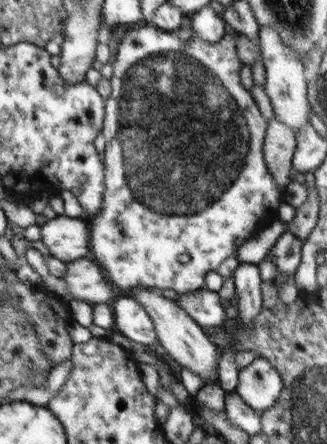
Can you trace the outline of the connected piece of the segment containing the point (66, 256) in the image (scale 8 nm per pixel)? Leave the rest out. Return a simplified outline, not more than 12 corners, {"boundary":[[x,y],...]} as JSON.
{"boundary":[[40,222],[41,240],[65,263],[90,255],[90,222]]}

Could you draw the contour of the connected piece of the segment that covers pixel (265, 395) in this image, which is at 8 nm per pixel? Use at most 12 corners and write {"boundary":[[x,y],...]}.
{"boundary":[[268,360],[239,371],[234,392],[262,412],[278,403],[283,383]]}

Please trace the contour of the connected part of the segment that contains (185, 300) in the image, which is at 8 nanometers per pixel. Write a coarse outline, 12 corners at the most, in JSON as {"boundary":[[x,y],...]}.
{"boundary":[[218,292],[178,293],[180,308],[205,329],[228,317]]}

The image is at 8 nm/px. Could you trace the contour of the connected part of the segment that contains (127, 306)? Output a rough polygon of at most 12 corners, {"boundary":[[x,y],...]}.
{"boundary":[[134,297],[110,302],[113,330],[141,345],[157,342],[152,319]]}

